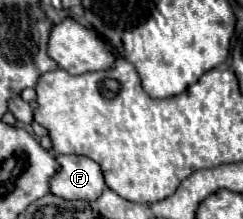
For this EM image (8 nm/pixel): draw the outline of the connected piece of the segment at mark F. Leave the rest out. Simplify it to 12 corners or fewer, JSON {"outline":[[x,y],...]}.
{"outline":[[55,154],[51,194],[93,200],[105,190],[97,162]]}

